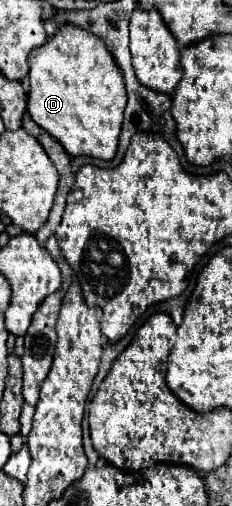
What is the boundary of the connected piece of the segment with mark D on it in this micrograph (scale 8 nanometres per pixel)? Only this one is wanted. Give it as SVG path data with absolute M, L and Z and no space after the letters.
M61 26L59 32L47 40L41 48L33 50L29 56L29 96L27 96L27 112L37 126L47 130L53 138L57 138L67 154L71 156L91 156L99 160L113 160L119 144L119 132L123 124L123 112L127 104L127 92L123 84L123 76L113 56L105 48L103 40L97 36L75 28Z

